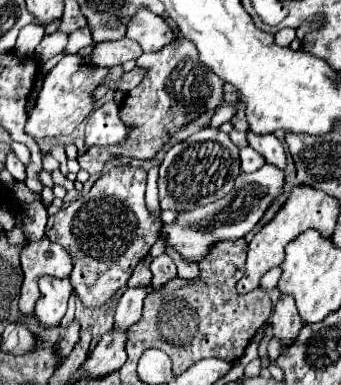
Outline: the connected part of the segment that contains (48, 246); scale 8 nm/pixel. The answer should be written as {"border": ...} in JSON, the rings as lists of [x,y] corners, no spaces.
{"border":[[[42,239],[36,243],[28,243],[22,249],[20,261],[24,271],[24,283],[18,299],[18,309],[22,315],[32,315],[34,305],[40,297],[38,279],[44,275],[66,279],[72,271],[72,259],[58,243],[52,243],[50,239]]]}

